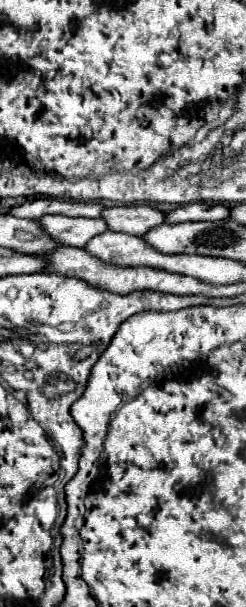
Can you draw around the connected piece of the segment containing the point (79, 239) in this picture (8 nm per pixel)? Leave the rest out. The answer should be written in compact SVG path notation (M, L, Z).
M46 215L40 219L40 225L61 245L78 248L83 248L92 237L108 231L104 219L64 217L64 215Z

